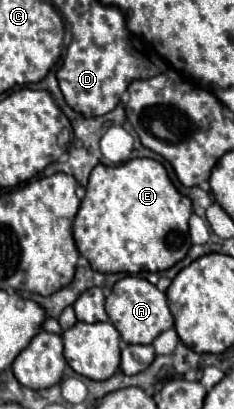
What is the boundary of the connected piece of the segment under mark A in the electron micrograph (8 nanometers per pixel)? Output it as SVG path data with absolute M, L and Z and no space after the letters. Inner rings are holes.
M139 276L121 278L105 300L109 322L117 328L123 342L127 344L151 344L161 332L173 328L173 316L169 312L165 292L157 290L151 282Z

